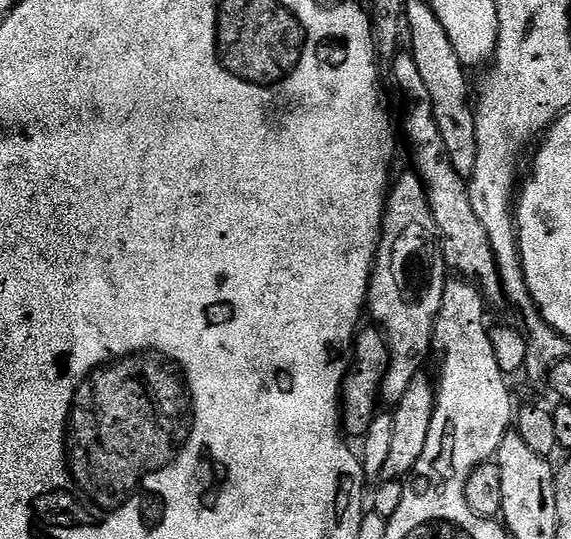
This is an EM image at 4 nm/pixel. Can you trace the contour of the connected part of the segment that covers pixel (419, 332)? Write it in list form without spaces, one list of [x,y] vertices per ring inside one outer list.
[[[406,173],[390,183],[383,234],[379,238],[375,267],[371,269],[371,286],[367,289],[366,309],[375,317],[374,325],[386,340],[393,340],[393,352],[388,352],[388,366],[381,385],[382,401],[388,404],[399,402],[405,396],[405,388],[409,388],[413,376],[421,373],[423,361],[432,353],[435,317],[449,280],[425,188],[415,173]]]

